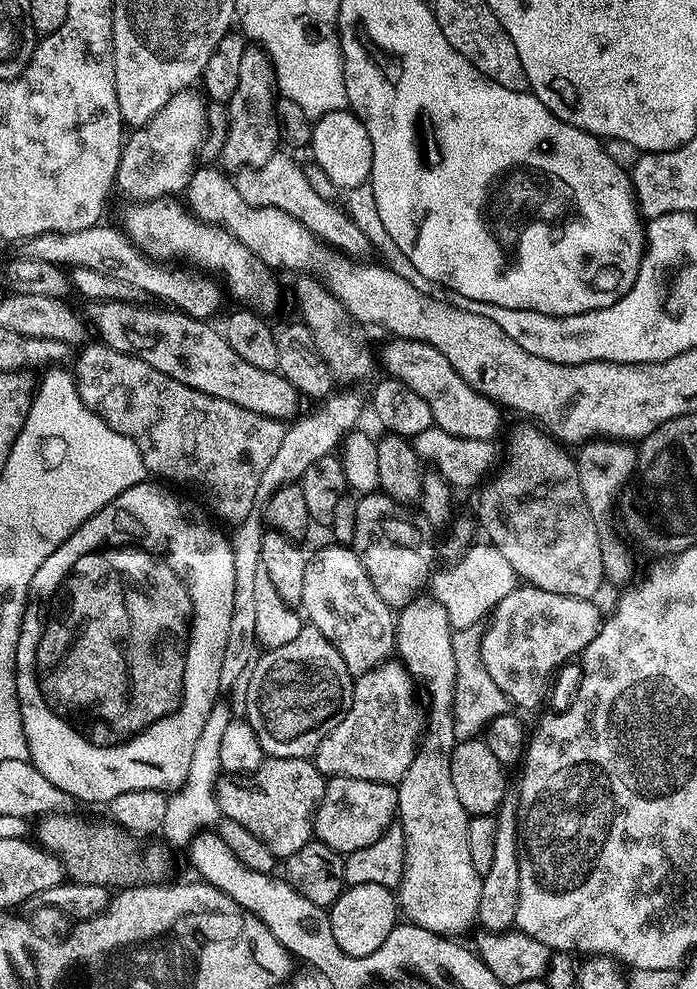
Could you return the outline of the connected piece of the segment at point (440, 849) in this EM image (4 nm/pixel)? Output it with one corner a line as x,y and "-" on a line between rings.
431,594
417,595
405,608
399,609
396,616
395,655
411,677
420,684
424,683
424,692
428,695
426,723
423,725
418,751
396,788
398,822
403,825
404,837
407,839
404,881
398,889
398,908
416,926
449,938
455,937
455,932
462,932
477,923
478,900
482,891
481,876
478,870
474,870
474,862
470,862
470,846
466,842
466,826
470,817
462,802
458,802
458,793
454,791
454,782
450,778
450,758
457,746
452,713
455,692
454,647
451,641
453,631
445,607

